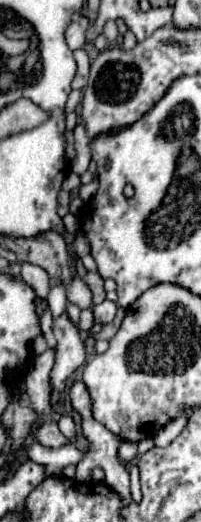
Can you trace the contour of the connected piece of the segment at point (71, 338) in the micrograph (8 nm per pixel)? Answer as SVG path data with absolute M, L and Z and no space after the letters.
M62 313L58 319L54 319L54 337L58 341L58 353L56 353L56 365L52 369L52 385L54 395L52 401L62 401L62 389L66 379L84 363L86 351L84 351L84 339L76 323L70 321L66 313Z

